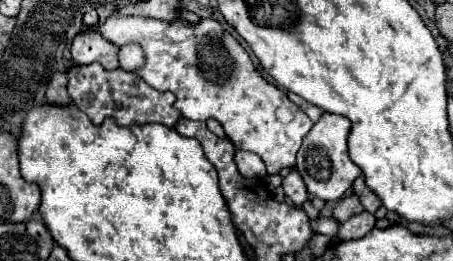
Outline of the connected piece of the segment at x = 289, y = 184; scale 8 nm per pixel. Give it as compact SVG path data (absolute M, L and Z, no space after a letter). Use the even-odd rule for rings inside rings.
M291 170L285 178L283 178L283 190L285 194L293 200L295 206L301 206L309 197L306 185L303 184L303 178L299 176L297 170Z

